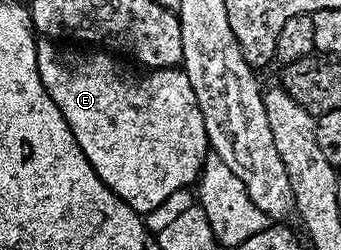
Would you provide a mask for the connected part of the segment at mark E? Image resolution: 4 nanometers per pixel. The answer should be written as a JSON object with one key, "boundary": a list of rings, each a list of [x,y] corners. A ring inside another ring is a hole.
{"boundary":[[[40,38],[36,42],[36,61],[38,62],[38,74],[42,78],[42,86],[46,86],[46,94],[50,94],[50,98],[54,98],[54,106],[58,106],[58,110],[62,110],[62,118],[66,118],[66,122],[70,126],[70,130],[74,134],[74,138],[78,142],[78,146],[82,150],[82,154],[86,154],[86,158],[90,162],[90,166],[98,174],[98,178],[102,178],[102,182],[115,194],[118,198],[122,198],[122,202],[126,202],[126,206],[130,206],[136,212],[147,214],[155,208],[160,208],[175,192],[180,192],[183,188],[188,188],[197,183],[200,178],[200,171],[204,165],[205,156],[209,155],[210,145],[208,135],[206,134],[206,122],[202,118],[202,110],[198,106],[198,98],[194,98],[194,86],[190,86],[190,78],[179,67],[174,68],[154,68],[151,70],[136,70],[140,72],[131,72],[127,68],[127,63],[119,64],[115,55],[109,54],[104,50],[80,50],[84,52],[75,52],[75,47],[61,46],[57,41],[51,38]]]}

